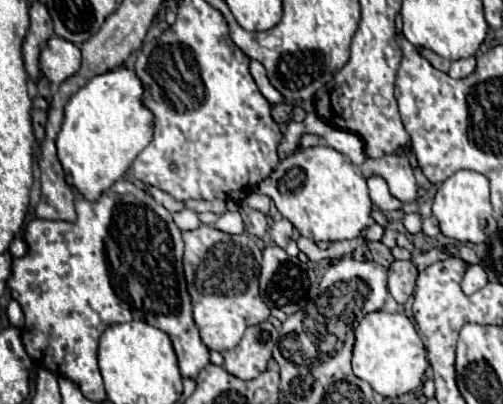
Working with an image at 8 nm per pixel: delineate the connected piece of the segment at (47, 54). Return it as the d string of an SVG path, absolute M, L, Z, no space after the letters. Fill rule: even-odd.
M52 35L40 53L40 69L50 83L60 85L68 75L74 75L80 69L80 49L74 43Z

